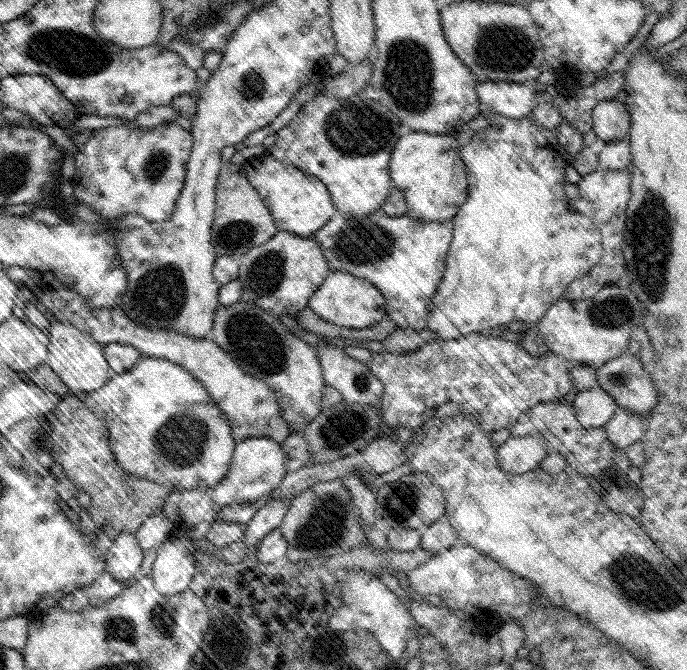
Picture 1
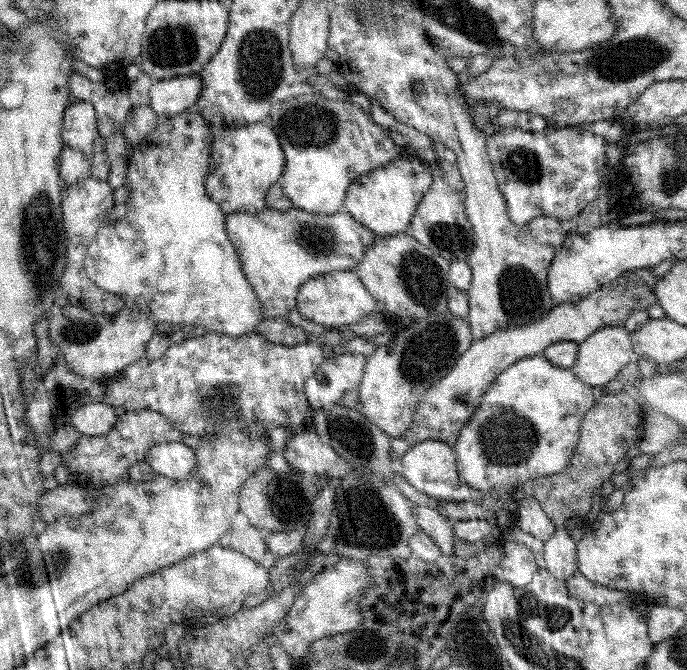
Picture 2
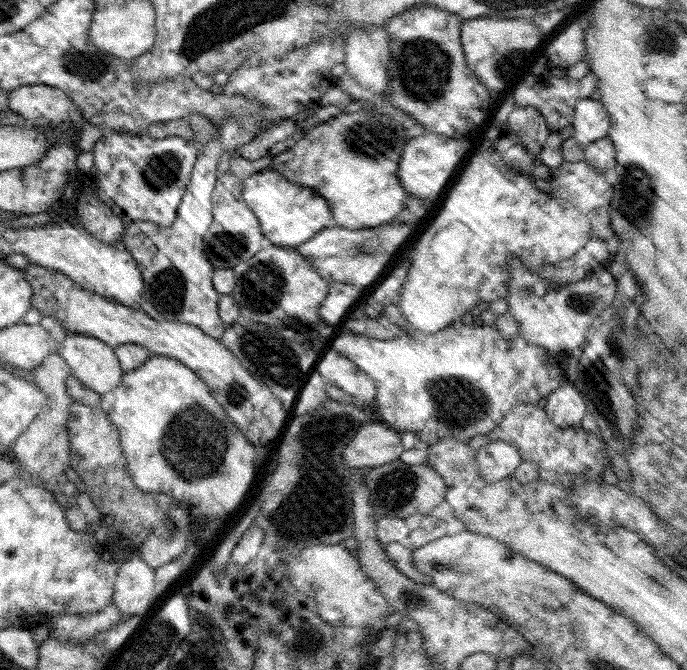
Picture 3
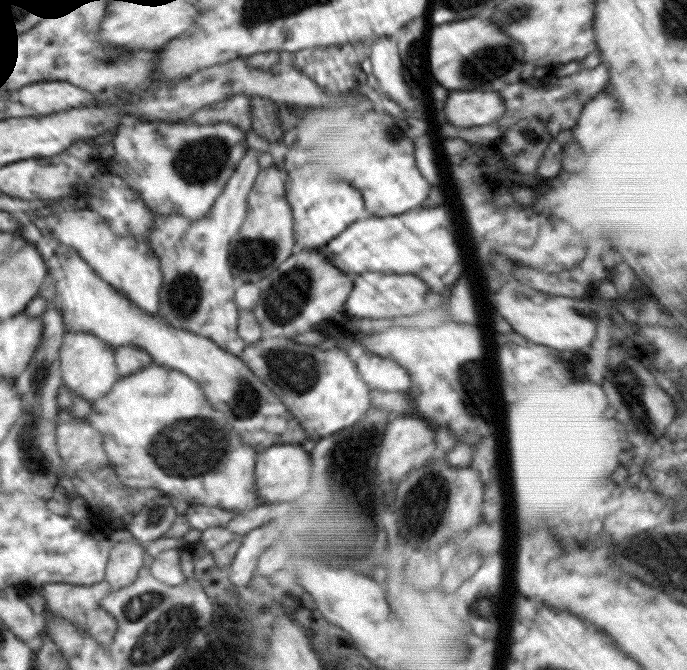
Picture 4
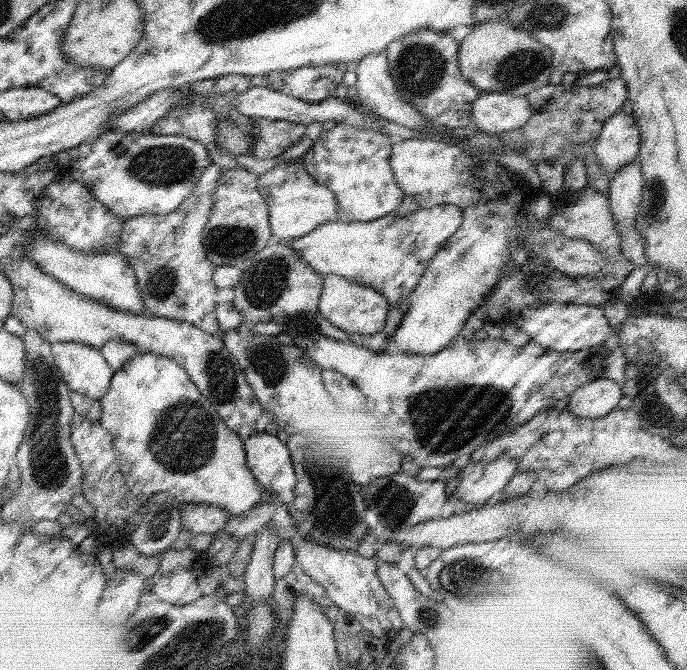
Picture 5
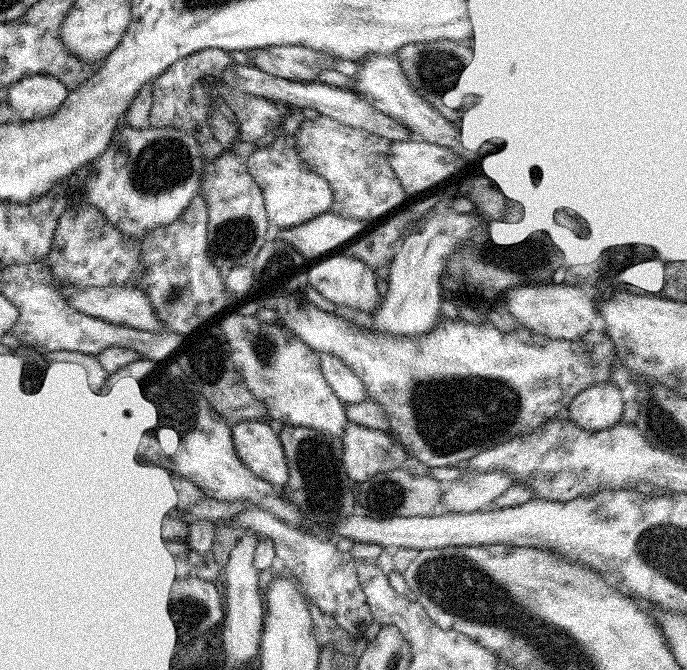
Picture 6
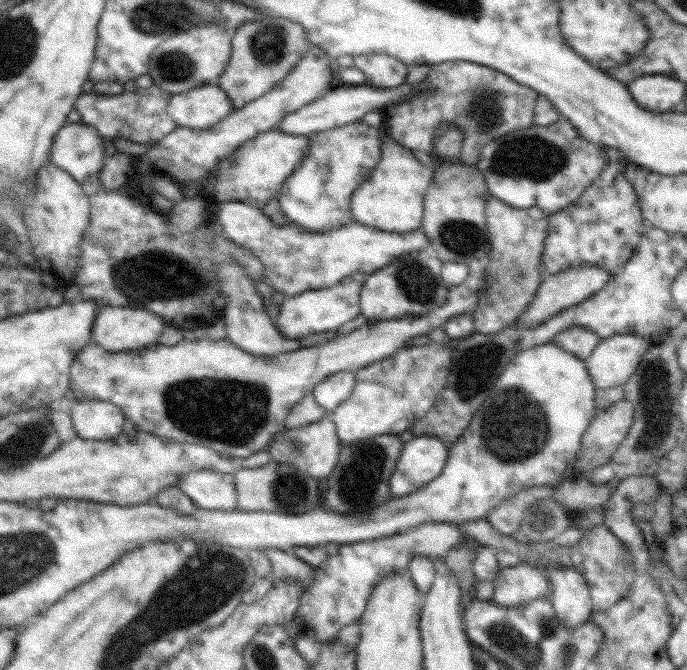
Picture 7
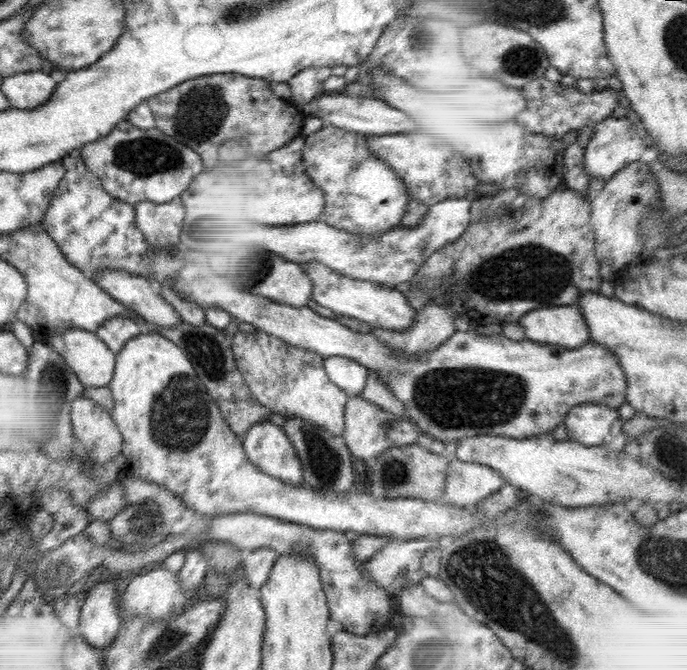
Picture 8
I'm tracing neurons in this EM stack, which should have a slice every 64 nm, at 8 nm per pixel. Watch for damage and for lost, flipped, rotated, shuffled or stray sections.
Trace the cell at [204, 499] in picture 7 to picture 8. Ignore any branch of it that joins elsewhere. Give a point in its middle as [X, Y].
[467, 484]

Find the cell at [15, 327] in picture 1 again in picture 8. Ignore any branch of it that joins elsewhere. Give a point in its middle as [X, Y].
[3, 352]

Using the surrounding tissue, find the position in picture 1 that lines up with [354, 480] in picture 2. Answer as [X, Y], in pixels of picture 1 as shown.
[336, 479]

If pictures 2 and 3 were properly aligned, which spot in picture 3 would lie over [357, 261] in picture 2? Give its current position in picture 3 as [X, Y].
[327, 272]

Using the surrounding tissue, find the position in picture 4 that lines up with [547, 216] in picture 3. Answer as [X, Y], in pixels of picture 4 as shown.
[539, 230]

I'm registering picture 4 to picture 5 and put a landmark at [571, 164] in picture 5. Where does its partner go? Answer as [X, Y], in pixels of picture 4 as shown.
[546, 153]

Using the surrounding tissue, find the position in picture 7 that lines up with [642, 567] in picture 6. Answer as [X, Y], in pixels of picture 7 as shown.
[48, 574]

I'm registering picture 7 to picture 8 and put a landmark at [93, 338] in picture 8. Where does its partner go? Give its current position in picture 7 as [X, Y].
[608, 342]

